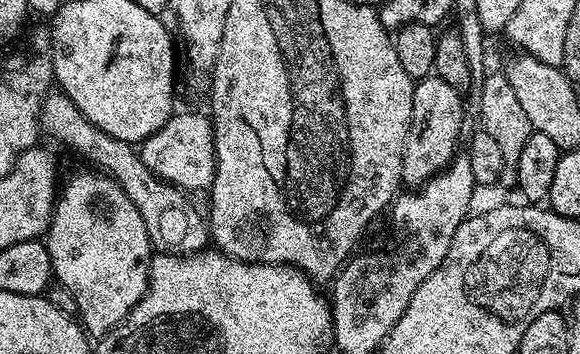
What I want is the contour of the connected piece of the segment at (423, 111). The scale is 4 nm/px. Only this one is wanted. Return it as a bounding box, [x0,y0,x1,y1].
[401,72,463,188]

